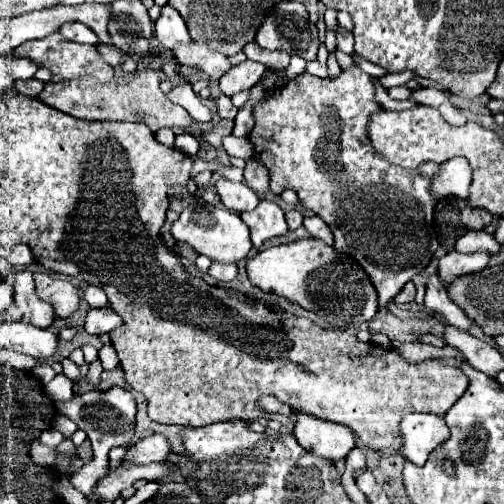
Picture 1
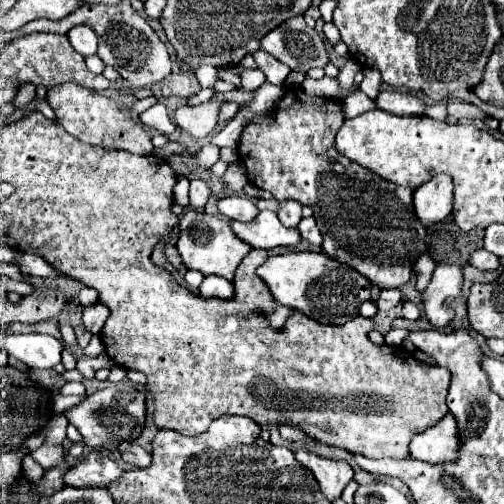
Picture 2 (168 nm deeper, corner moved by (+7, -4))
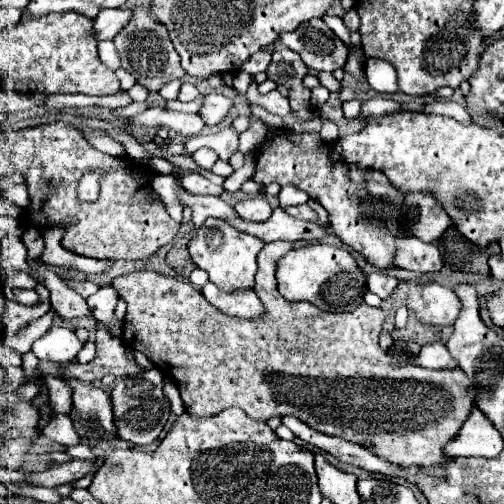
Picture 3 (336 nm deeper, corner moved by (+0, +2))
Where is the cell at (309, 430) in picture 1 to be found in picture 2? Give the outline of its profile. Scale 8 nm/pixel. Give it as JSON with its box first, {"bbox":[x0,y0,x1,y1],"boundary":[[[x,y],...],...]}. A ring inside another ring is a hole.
{"bbox":[295,448,353,502],"boundary":[[[299,448],[295,452],[295,458],[313,472],[313,476],[317,478],[317,482],[321,486],[321,492],[327,496],[329,502],[337,500],[341,496],[343,488],[347,486],[347,482],[353,478],[353,468],[349,466],[349,462],[329,460],[311,450],[305,450],[305,448]]]}

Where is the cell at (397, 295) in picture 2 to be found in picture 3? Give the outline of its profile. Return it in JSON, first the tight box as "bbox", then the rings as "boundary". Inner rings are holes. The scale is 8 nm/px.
{"bbox":[366,270,398,298],"boundary":[[[374,270],[370,274],[366,274],[366,284],[368,290],[378,294],[380,298],[388,298],[392,294],[392,290],[398,286],[398,280],[394,276],[390,276],[386,270]]]}

